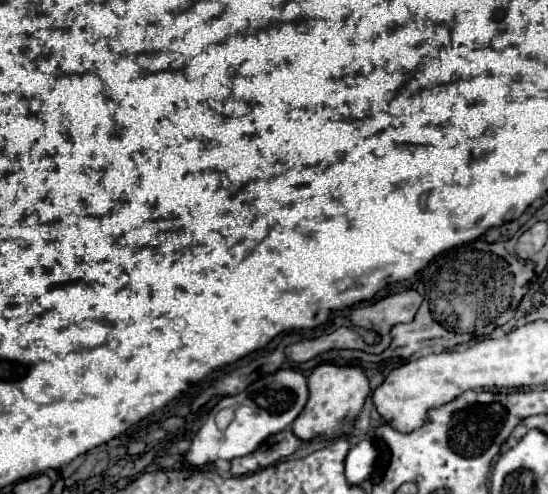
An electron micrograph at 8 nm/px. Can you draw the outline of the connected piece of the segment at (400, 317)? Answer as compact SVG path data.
M409 289L389 295L373 305L359 305L351 311L351 321L357 327L379 333L381 337L391 337L391 327L397 323L411 323L423 297Z

